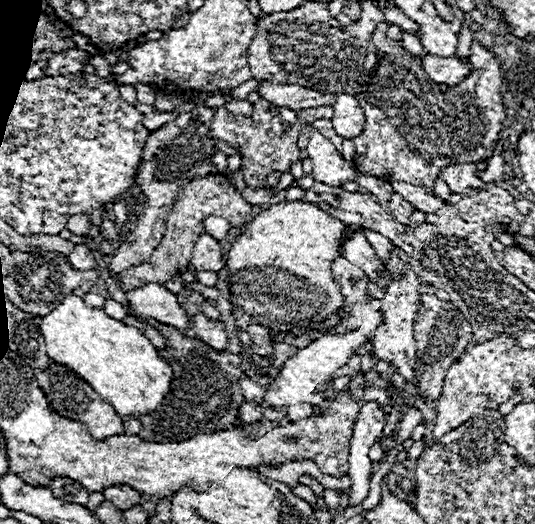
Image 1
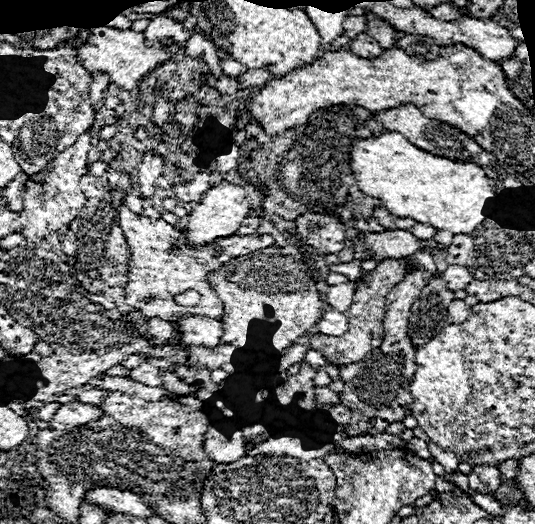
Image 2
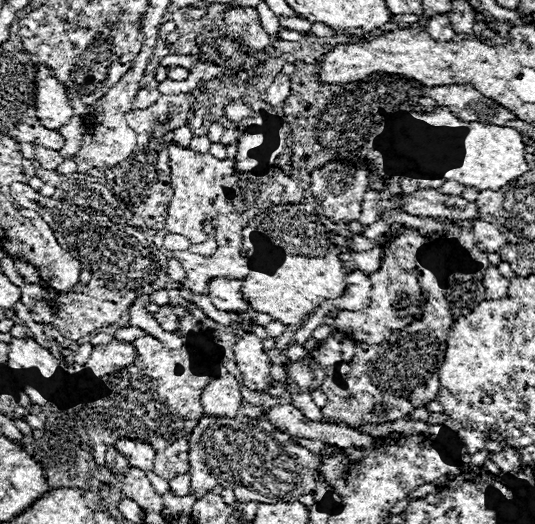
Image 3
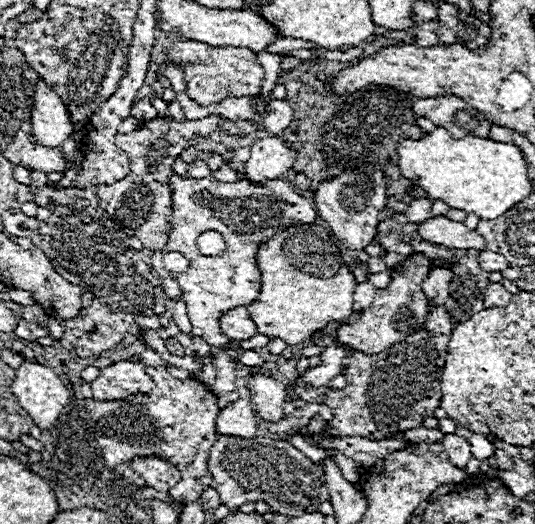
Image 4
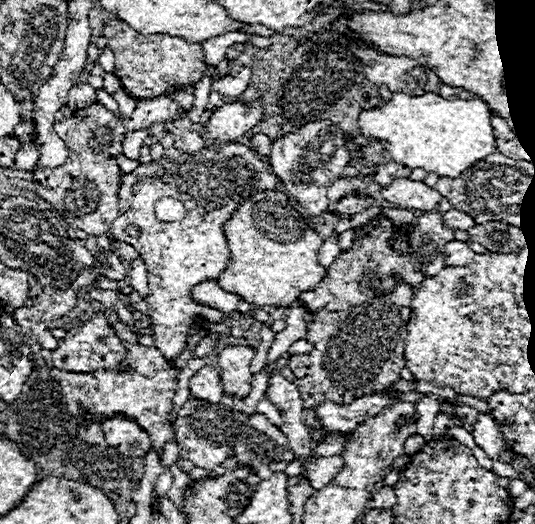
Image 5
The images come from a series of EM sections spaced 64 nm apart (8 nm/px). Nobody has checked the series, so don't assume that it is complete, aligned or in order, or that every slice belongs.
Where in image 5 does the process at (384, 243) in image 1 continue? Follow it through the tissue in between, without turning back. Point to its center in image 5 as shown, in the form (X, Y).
(129, 253)

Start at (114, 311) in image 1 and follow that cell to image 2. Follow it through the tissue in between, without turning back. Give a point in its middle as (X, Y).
(422, 231)

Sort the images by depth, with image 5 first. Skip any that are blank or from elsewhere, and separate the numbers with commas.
5, 4, 3, 2, 1

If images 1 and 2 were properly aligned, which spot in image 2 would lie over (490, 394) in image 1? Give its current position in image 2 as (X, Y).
(34, 184)

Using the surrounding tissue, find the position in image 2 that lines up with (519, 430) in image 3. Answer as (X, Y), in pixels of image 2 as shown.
(488, 449)

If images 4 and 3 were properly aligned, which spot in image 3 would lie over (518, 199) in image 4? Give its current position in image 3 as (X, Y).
(520, 175)

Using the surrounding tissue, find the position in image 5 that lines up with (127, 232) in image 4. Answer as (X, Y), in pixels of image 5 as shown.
(71, 221)

